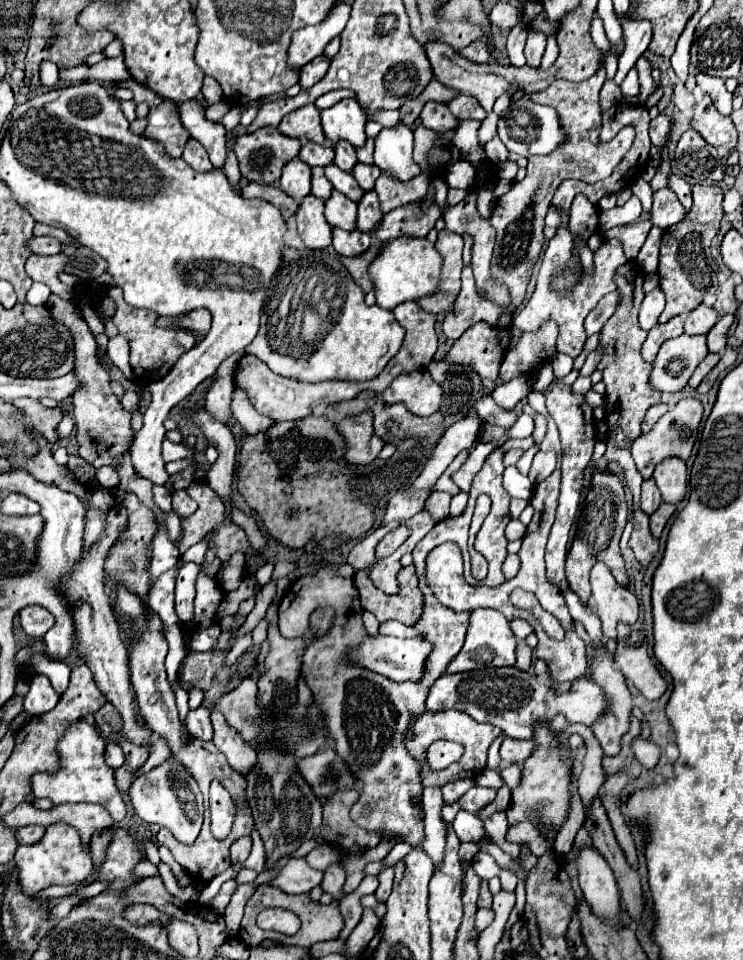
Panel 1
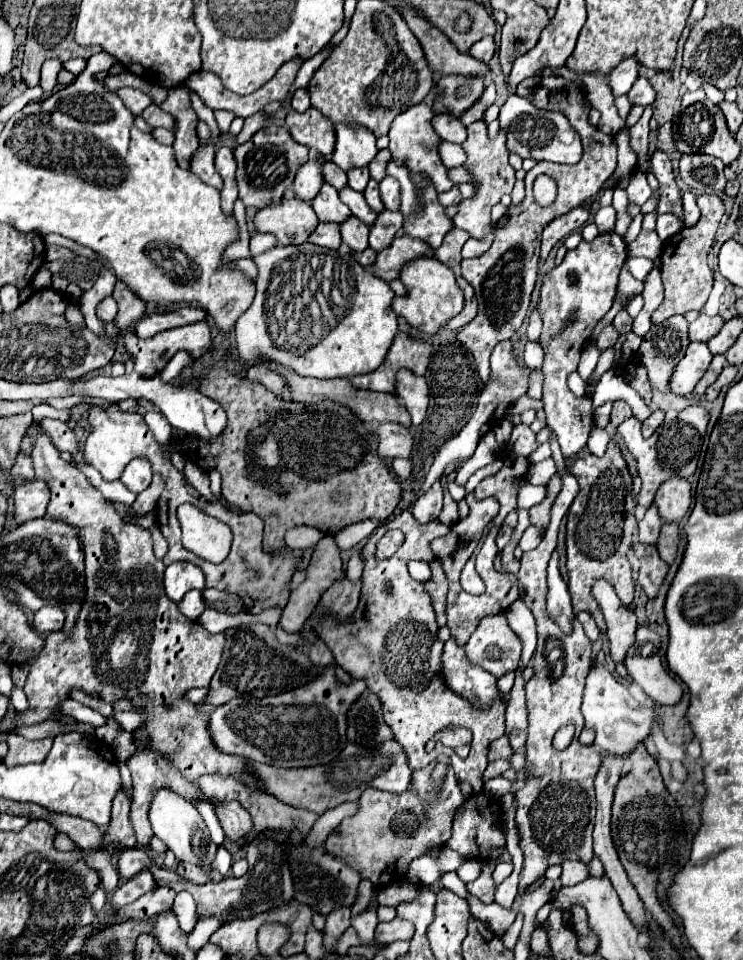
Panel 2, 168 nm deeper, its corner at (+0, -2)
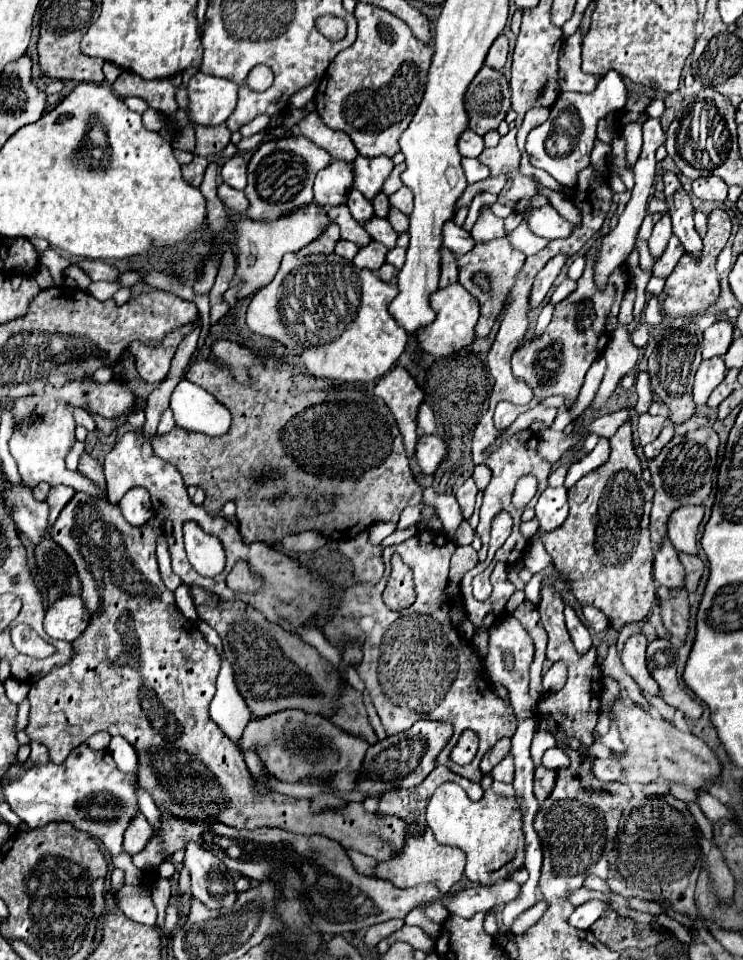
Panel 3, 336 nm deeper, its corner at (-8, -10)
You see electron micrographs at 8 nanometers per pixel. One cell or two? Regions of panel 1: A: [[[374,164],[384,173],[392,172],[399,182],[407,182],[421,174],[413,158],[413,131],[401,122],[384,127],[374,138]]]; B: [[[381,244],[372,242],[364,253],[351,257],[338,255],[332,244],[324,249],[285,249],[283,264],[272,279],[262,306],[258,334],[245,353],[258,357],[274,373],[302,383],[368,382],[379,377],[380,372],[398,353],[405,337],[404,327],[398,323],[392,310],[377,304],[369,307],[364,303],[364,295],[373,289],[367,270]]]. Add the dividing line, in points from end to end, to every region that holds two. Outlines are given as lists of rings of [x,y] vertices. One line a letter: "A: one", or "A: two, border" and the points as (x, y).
A: one
B: two, border (340, 256), (339, 261), (364, 294)

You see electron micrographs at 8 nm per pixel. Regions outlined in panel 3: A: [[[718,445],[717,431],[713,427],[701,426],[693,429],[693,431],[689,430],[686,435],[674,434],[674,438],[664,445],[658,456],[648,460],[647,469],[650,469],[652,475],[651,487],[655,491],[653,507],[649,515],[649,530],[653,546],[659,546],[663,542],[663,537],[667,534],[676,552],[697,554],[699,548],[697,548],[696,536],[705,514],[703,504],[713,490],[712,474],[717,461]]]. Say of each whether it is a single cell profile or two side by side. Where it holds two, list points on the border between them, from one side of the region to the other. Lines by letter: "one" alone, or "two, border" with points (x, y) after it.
A: two, border (702, 506), (692, 503), (678, 506), (668, 516), (666, 521), (667, 533)

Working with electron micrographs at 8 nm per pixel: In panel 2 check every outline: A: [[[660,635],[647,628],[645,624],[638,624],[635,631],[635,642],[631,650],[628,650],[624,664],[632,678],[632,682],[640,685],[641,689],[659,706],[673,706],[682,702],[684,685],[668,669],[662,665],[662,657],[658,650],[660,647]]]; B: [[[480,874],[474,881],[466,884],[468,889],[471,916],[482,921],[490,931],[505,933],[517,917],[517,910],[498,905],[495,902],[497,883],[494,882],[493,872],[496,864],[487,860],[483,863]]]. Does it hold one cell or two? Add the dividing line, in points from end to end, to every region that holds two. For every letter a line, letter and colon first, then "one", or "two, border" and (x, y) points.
A: one
B: two, border (469, 895), (476, 896), (484, 903), (494, 902)

